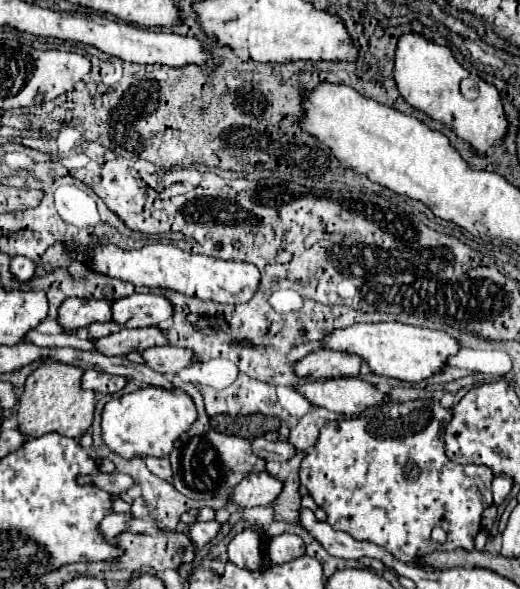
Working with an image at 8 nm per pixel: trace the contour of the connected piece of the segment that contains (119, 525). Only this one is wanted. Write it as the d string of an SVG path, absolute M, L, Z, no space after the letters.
M108 514L100 524L98 530L106 536L106 538L116 538L118 534L122 534L126 530L126 522L130 520L130 514Z

